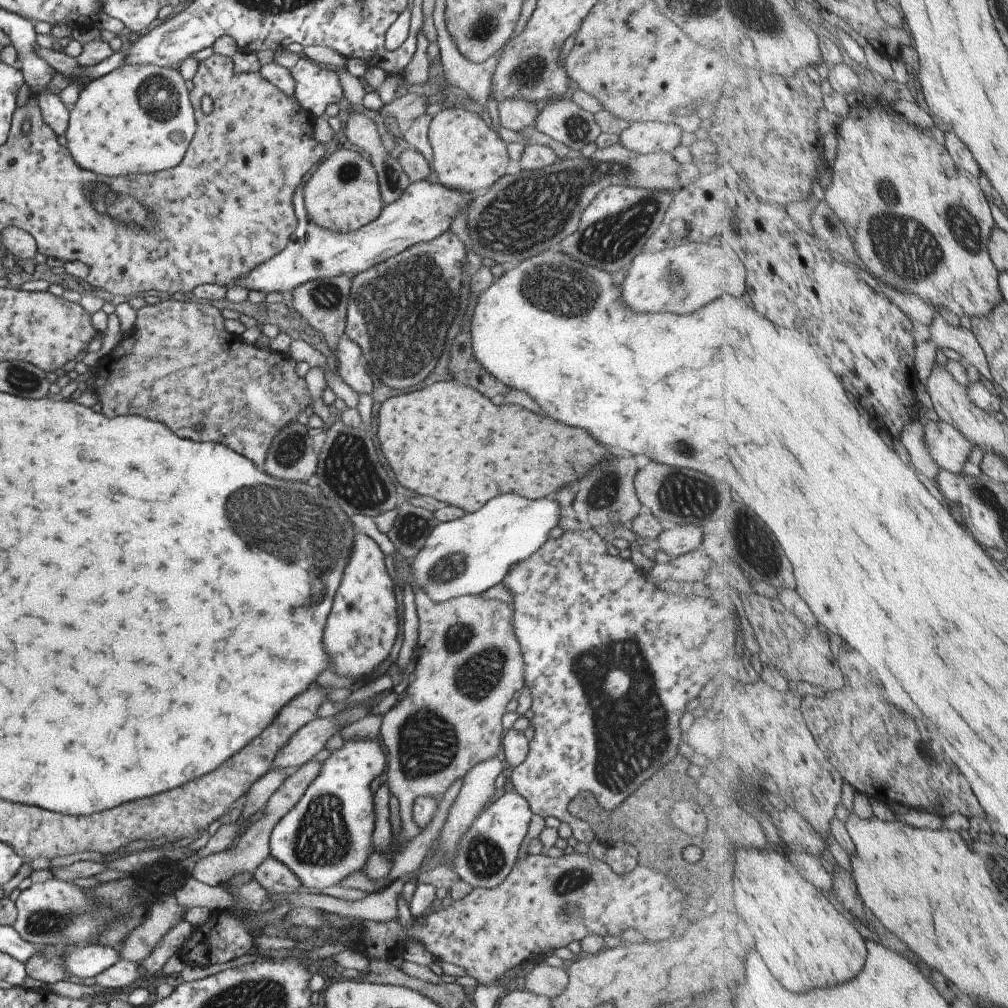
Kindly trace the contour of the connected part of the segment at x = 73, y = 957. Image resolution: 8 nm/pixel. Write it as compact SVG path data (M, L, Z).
M85 945L64 950L64 965L68 974L77 978L94 977L119 959L118 951L107 945Z

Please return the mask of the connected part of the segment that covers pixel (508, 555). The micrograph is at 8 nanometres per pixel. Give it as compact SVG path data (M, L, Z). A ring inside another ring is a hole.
M505 494L489 500L483 508L475 512L464 513L450 521L438 522L409 562L407 582L410 586L417 584L434 603L463 595L480 595L487 588L499 584L511 567L539 550L549 539L547 532L557 526L557 518L567 512L559 512L559 506L553 500L527 500L515 494Z

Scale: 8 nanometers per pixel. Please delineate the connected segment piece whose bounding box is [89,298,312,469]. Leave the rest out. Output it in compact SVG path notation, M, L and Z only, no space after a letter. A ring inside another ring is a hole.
M161 298L160 302L155 305L147 305L136 310L136 317L133 326L130 328L127 336L121 338L111 348L110 353L103 359L95 370L94 381L89 388L96 394L96 400L101 406L101 412L111 418L119 415L137 415L156 423L164 424L175 436L180 439L189 439L193 442L211 441L236 452L238 455L249 459L257 468L261 469L262 462L268 446L271 444L273 437L289 423L296 420L297 414L303 412L307 406L311 407L311 398L307 393L305 381L295 373L295 361L284 353L271 351L269 348L260 349L254 344L245 344L240 335L234 335L227 332L223 327L223 317L217 309L207 304L207 302L181 302ZM201 424L200 431L196 432L195 426Z

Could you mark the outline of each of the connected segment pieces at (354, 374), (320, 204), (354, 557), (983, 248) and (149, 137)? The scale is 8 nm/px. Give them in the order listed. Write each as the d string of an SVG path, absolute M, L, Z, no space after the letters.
M341 339L337 346L338 374L341 380L358 395L373 392L371 378L363 369L363 357L360 348L349 339Z
M341 147L323 158L302 186L302 201L308 218L316 225L336 233L355 232L373 222L384 204L380 197L378 178L368 157L359 151Z
M357 530L332 598L331 612L323 626L323 648L331 656L331 670L337 676L361 680L364 684L371 680L368 678L371 672L387 660L397 634L394 585L385 569L383 557L377 544Z
M867 105L858 109L851 108L849 114L843 117L841 127L837 132L837 143L837 158L829 164L831 167L829 170L832 172L832 186L825 191L825 202L831 205L833 210L836 210L836 213L847 225L858 253L870 268L869 274L877 275L879 282L885 281L888 285L919 295L938 312L951 310L959 316L970 318L990 315L995 307L1003 302L1003 295L1000 287L1001 272L990 255L990 238L996 226L995 218L993 218L991 206L989 206L989 202L987 202L987 198L979 186L979 178L975 178L967 170L961 170L943 144L939 144L932 136L927 136L925 132L921 132L920 128L907 124L904 118L893 108L882 110L881 108L870 108Z
M154 64L121 65L87 82L68 109L68 125L63 134L68 154L81 168L106 177L172 169L183 158L196 129L188 91L188 84L176 70Z

